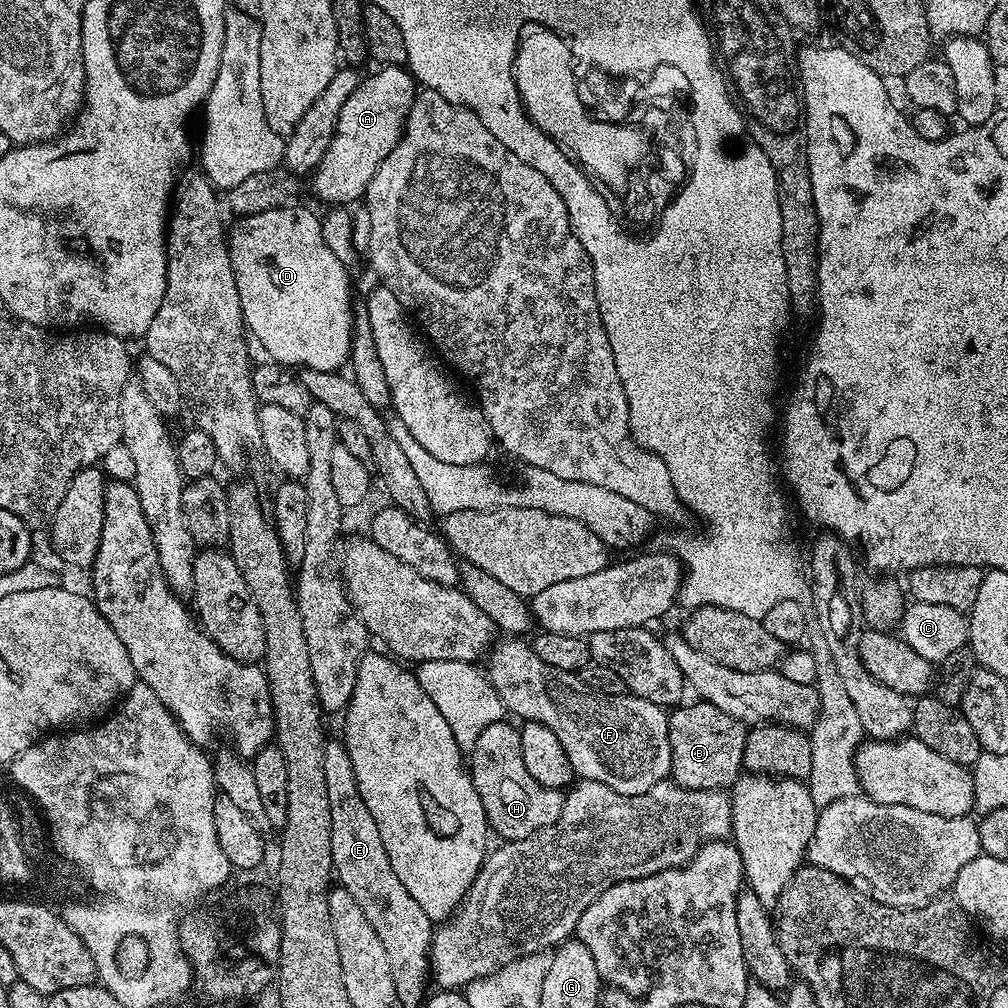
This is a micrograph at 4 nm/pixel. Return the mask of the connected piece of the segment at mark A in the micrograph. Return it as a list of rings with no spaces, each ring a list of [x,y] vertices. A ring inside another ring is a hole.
[[[383,65],[373,76],[365,75],[358,90],[346,98],[338,126],[326,154],[311,173],[312,192],[324,206],[352,206],[368,191],[370,182],[382,162],[398,146],[408,121],[412,104],[418,95],[418,81],[407,67]]]

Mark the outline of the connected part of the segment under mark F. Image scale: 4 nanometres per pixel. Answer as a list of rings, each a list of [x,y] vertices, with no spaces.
[[[504,638],[500,645],[487,653],[488,668],[486,675],[494,686],[498,698],[505,709],[521,721],[533,720],[542,722],[542,726],[550,726],[562,742],[562,750],[570,757],[573,773],[580,780],[602,782],[602,786],[610,786],[618,794],[633,796],[650,790],[650,786],[669,779],[672,771],[670,758],[670,734],[668,733],[668,712],[661,705],[646,702],[646,698],[638,698],[631,694],[622,696],[605,696],[580,681],[575,672],[558,670],[554,666],[546,666],[538,654],[534,654],[531,643],[524,638]]]

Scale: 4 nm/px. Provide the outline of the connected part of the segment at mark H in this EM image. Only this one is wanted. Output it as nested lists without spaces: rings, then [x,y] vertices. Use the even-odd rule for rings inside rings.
[[[507,719],[499,720],[478,734],[478,742],[474,742],[470,750],[470,771],[474,790],[478,790],[478,798],[482,798],[482,810],[488,819],[489,829],[511,842],[558,822],[564,798],[558,798],[561,789],[542,786],[530,778],[526,762],[522,762],[519,727],[508,723]]]

